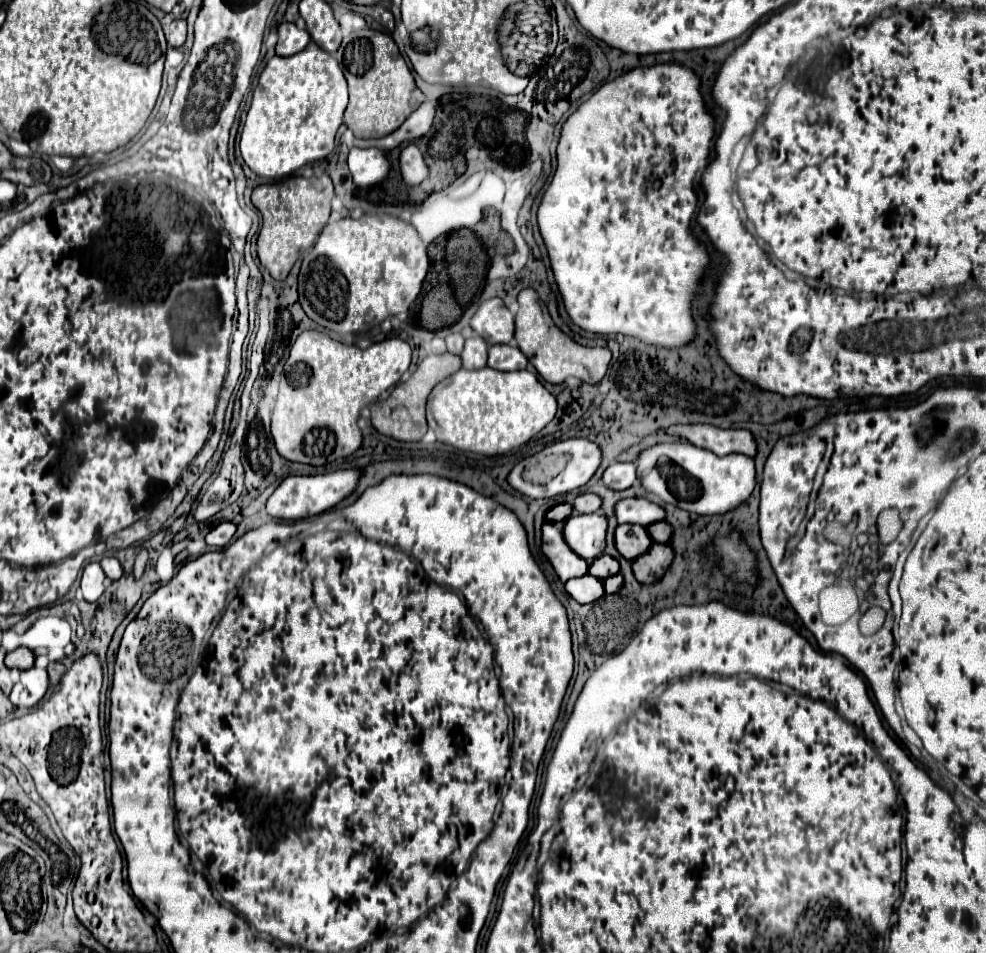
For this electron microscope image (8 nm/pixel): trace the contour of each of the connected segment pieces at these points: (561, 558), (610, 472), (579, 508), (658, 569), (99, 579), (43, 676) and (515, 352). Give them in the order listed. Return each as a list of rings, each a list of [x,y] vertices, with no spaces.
[[[564,521],[562,523],[544,523],[542,527],[542,551],[544,555],[550,559],[550,563],[554,565],[560,581],[568,581],[572,577],[582,577],[588,573],[588,561],[582,559],[580,555],[576,555],[568,543],[564,541],[562,535],[564,529]]]
[[[612,463],[606,471],[604,471],[604,485],[616,491],[628,489],[636,483],[636,465],[634,463]]]
[[[584,493],[584,495],[578,495],[574,499],[574,511],[572,515],[584,515],[584,513],[596,513],[602,505],[602,499],[594,493]]]
[[[654,543],[640,559],[632,561],[632,569],[640,583],[652,585],[660,577],[664,577],[664,573],[672,565],[672,559],[674,559],[674,551],[670,545]]]
[[[88,563],[84,567],[80,587],[82,587],[82,595],[88,603],[98,601],[98,597],[104,593],[104,579],[106,579],[106,575],[104,575],[100,563]]]
[[[26,669],[20,673],[20,681],[10,693],[10,701],[16,707],[32,709],[48,691],[48,673],[46,669]]]
[[[494,345],[488,351],[488,367],[498,371],[518,371],[526,369],[528,359],[518,347],[512,345]]]

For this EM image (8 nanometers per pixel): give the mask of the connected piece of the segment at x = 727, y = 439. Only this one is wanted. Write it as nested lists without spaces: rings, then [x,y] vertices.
[[[674,425],[666,429],[670,435],[690,441],[696,447],[708,449],[718,457],[730,453],[742,453],[748,457],[756,455],[756,441],[746,429],[718,429],[714,425]]]

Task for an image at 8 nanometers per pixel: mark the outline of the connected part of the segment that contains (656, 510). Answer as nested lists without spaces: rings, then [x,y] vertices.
[[[622,499],[616,505],[616,519],[618,523],[638,523],[648,527],[656,521],[664,521],[666,511],[648,499]]]

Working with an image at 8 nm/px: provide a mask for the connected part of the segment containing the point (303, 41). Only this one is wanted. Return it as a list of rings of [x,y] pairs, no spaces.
[[[282,23],[278,27],[278,43],[276,55],[290,57],[300,53],[310,43],[310,35],[306,29],[298,29],[294,23]]]

